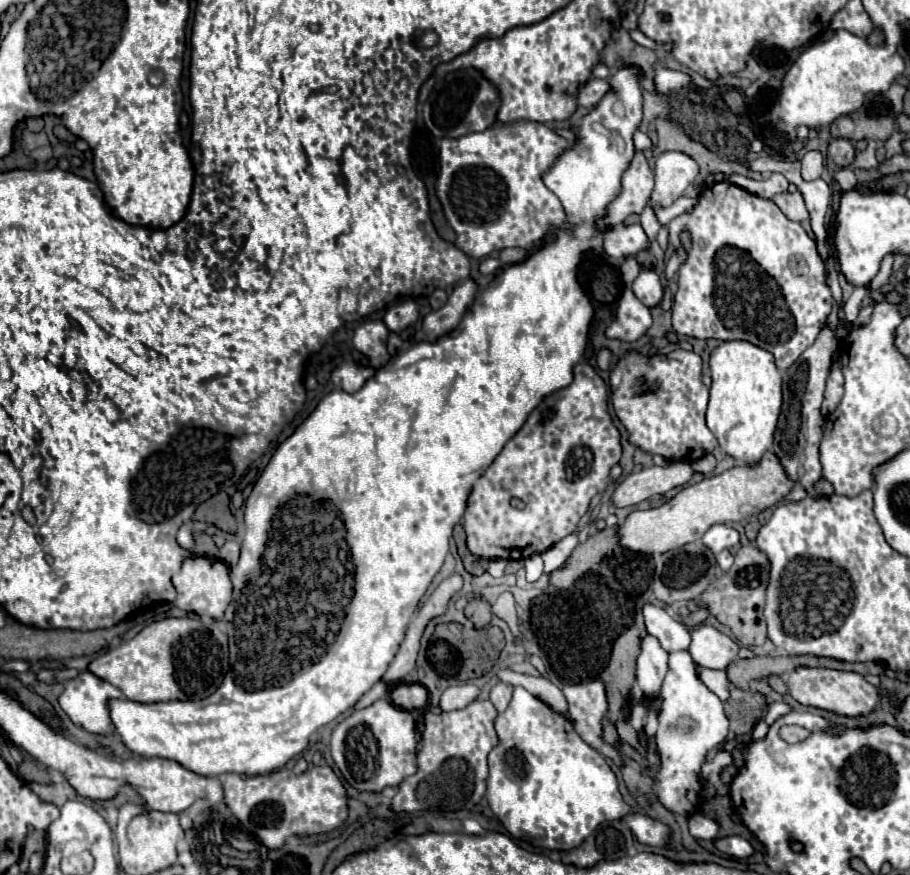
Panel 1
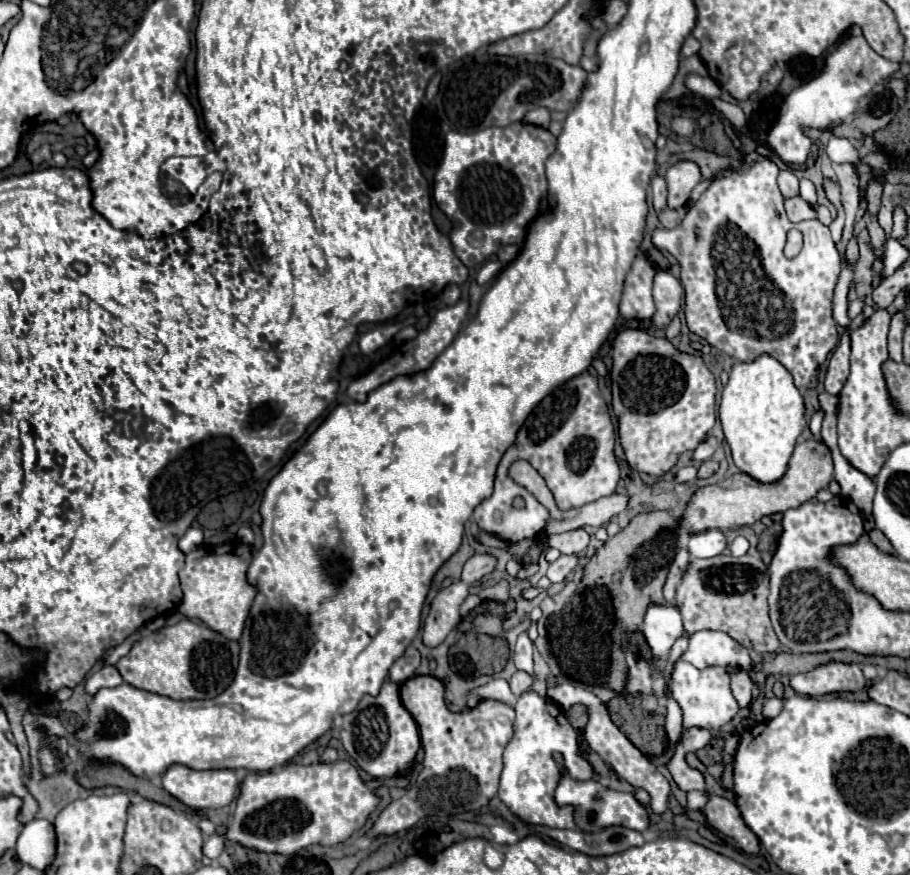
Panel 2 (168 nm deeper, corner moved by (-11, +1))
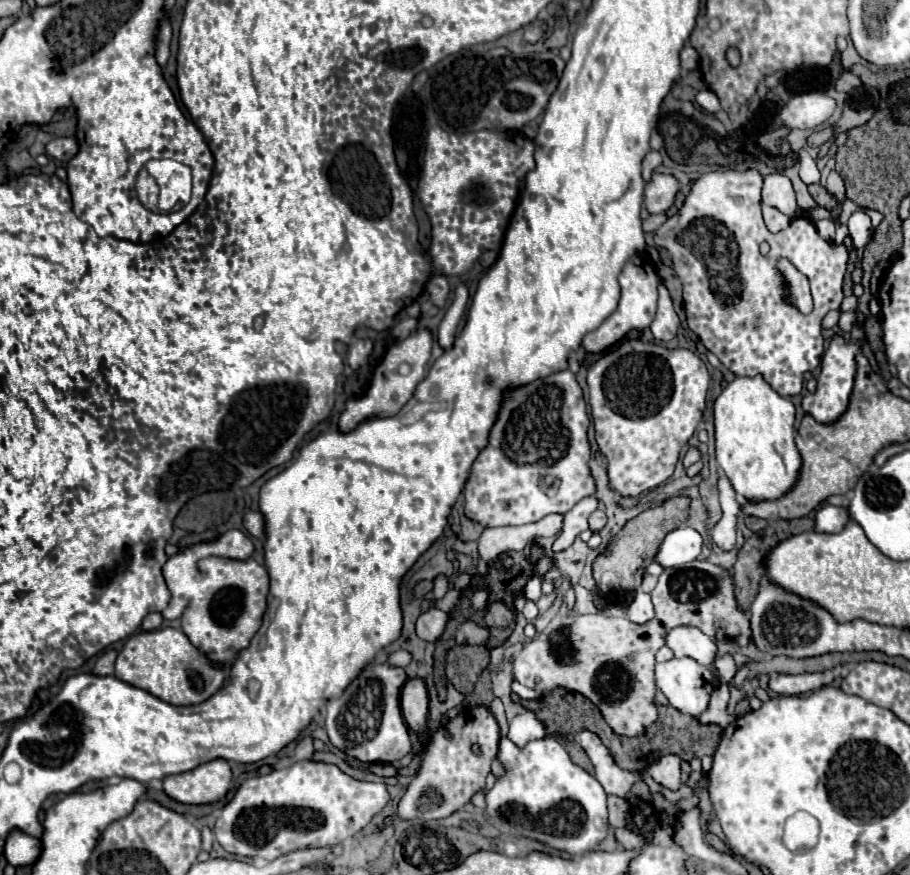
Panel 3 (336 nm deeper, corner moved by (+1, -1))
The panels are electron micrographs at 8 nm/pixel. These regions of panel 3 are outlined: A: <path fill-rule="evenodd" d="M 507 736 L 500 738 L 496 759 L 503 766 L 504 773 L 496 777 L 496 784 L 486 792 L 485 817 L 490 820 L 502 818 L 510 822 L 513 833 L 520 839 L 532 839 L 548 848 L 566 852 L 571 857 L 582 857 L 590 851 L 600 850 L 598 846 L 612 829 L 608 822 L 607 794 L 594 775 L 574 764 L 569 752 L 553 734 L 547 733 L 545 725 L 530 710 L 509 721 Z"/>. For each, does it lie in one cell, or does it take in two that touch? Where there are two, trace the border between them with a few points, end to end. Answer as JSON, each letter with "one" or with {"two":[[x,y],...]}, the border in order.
{"A":{"two":[[547,733],[543,738],[531,739],[522,746],[506,737]]}}

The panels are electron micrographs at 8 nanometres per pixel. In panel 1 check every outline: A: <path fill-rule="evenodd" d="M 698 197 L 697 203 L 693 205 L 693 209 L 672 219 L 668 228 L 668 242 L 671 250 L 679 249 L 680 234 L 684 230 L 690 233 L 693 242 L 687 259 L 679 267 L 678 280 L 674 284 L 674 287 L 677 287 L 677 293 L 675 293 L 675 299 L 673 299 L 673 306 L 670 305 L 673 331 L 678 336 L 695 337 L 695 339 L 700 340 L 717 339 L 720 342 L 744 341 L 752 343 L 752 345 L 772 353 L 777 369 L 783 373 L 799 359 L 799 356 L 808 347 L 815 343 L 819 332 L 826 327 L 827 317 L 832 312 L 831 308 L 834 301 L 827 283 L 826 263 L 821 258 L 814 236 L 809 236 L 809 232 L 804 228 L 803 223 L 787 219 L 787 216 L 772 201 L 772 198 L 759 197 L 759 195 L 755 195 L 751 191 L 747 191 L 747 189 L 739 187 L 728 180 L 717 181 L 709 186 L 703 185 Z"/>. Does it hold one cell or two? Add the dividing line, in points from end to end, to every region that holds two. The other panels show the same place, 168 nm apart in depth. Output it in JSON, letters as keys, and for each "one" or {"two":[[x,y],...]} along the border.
{"A":"one"}

